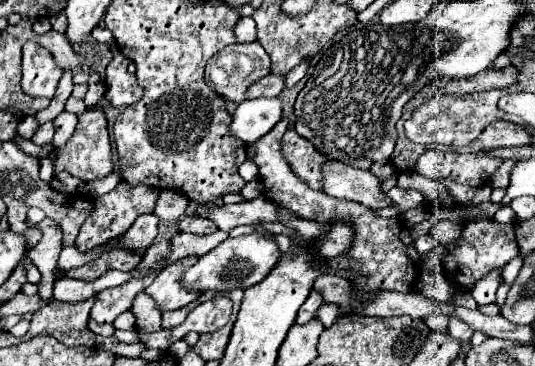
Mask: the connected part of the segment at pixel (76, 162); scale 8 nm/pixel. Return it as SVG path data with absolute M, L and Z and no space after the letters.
M86 109L78 117L76 131L74 131L72 139L68 141L68 145L64 149L56 149L52 159L54 159L55 176L58 171L68 171L74 177L80 177L82 181L94 181L94 179L110 175L114 165L112 165L112 155L110 155L110 139L108 139L106 117L104 117L102 109Z

